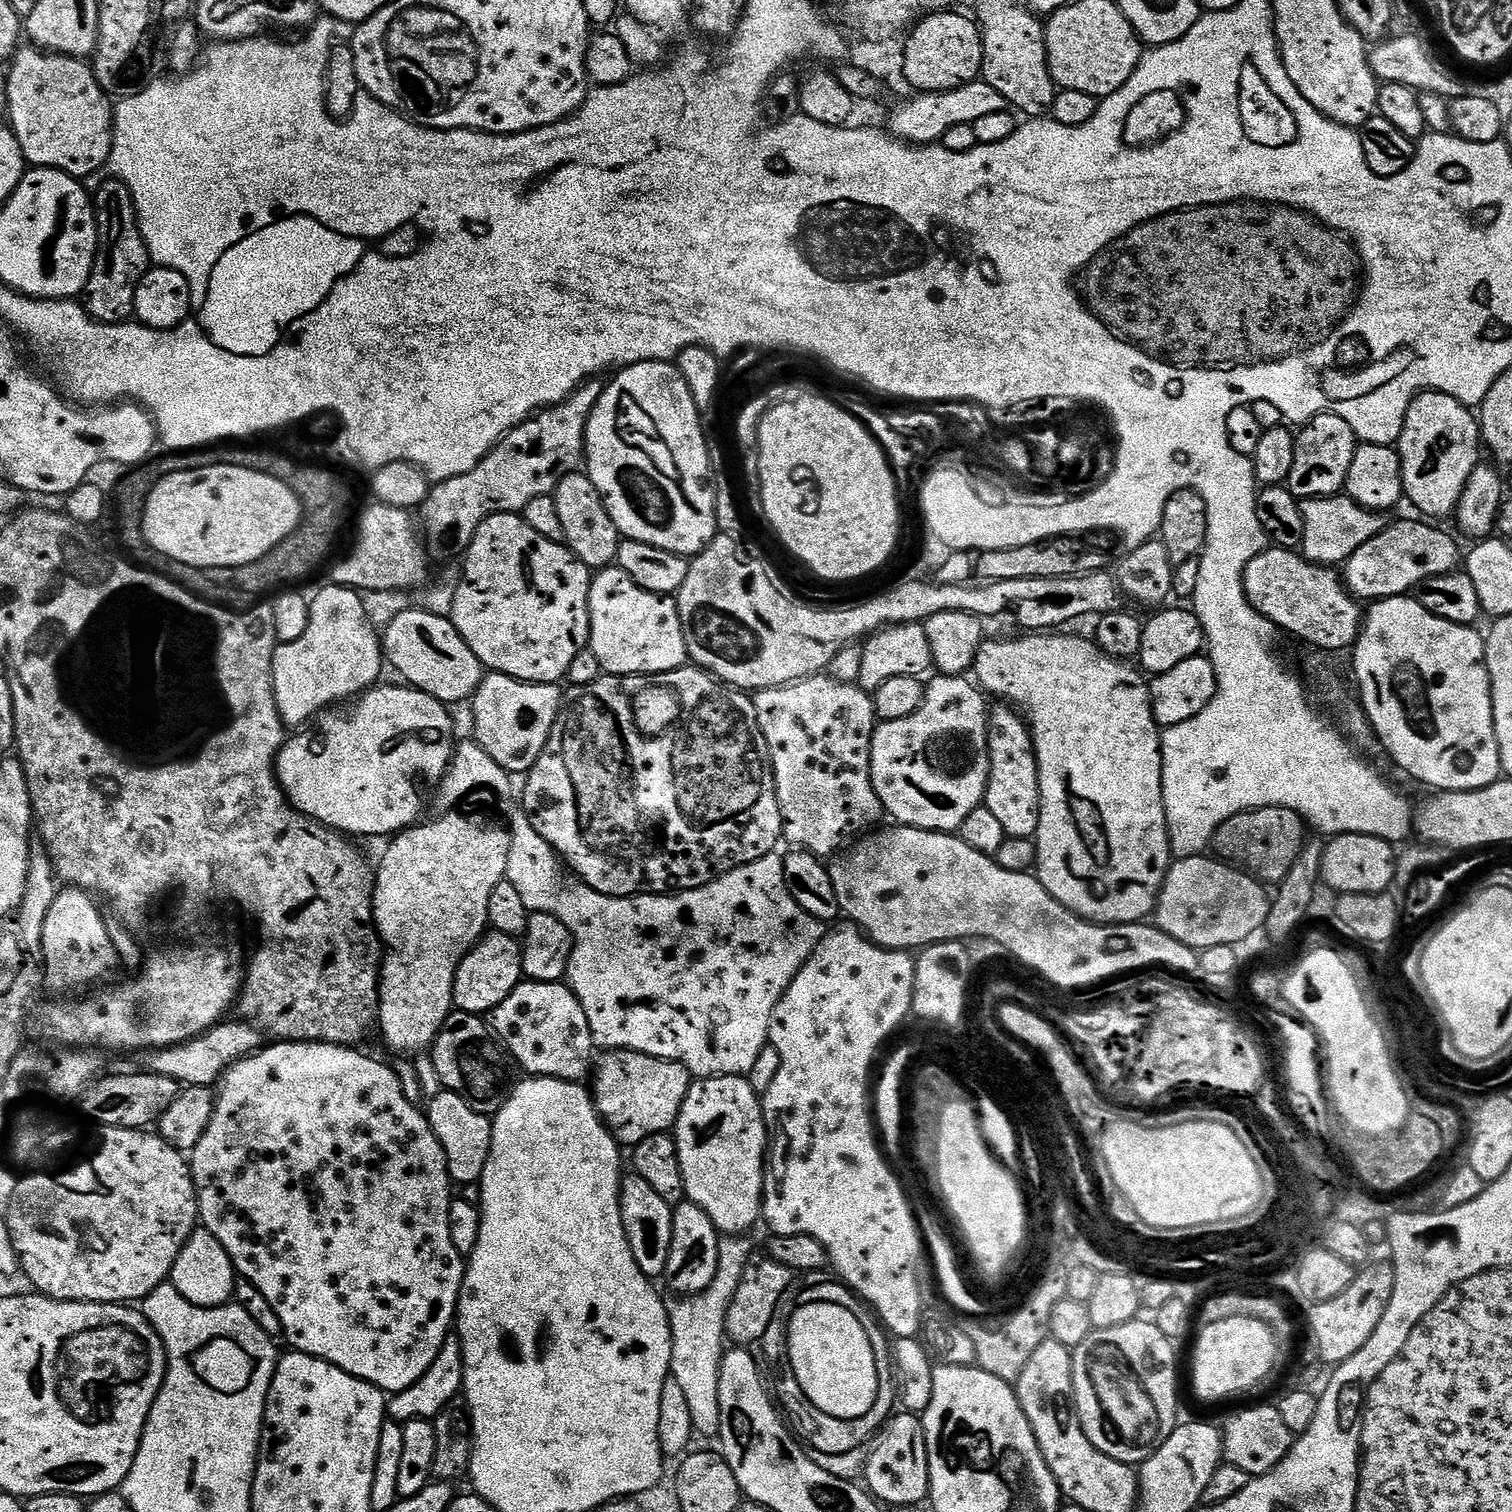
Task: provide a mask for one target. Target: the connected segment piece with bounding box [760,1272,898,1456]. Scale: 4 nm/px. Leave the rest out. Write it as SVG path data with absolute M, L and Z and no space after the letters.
M802 1272L793 1275L790 1286L786 1288L785 1293L781 1295L781 1299L777 1303L773 1317L770 1320L769 1329L763 1334L760 1350L762 1350L769 1368L774 1372L772 1390L793 1435L802 1441L809 1449L814 1448L826 1456L842 1456L858 1449L865 1443L866 1446L884 1424L888 1422L896 1408L898 1384L895 1379L887 1380L883 1375L883 1371L878 1370L878 1380L884 1387L878 1390L878 1398L875 1399L874 1406L872 1406L866 1414L856 1419L836 1419L833 1415L828 1415L825 1411L814 1406L814 1404L806 1398L805 1391L798 1385L798 1380L794 1378L792 1367L789 1366L789 1322L799 1307L798 1300L800 1294L810 1288L818 1286L818 1284L823 1281L824 1276L821 1272Z

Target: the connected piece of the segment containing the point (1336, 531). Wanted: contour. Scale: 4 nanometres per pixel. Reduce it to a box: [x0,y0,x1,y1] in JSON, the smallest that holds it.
[1300,494,1386,565]

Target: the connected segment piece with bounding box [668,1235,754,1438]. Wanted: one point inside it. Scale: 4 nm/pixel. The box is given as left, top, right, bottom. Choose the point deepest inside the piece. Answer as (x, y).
(697, 1323)

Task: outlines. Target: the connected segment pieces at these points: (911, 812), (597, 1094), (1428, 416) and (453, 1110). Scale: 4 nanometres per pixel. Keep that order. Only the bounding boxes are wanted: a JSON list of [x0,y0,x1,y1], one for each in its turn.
[[870,675,990,834],[590,1050,694,1146],[1398,390,1482,518],[426,1090,492,1185]]

